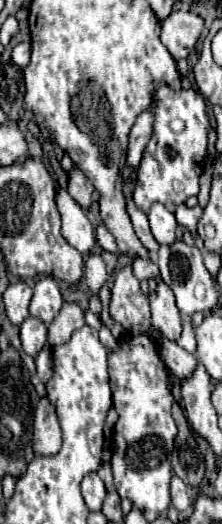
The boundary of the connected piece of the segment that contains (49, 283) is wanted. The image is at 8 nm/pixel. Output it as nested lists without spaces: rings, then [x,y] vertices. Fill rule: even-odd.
[[[44,277],[34,287],[34,295],[30,301],[30,313],[48,325],[60,313],[62,303],[64,301],[62,301],[56,281],[52,277]]]

